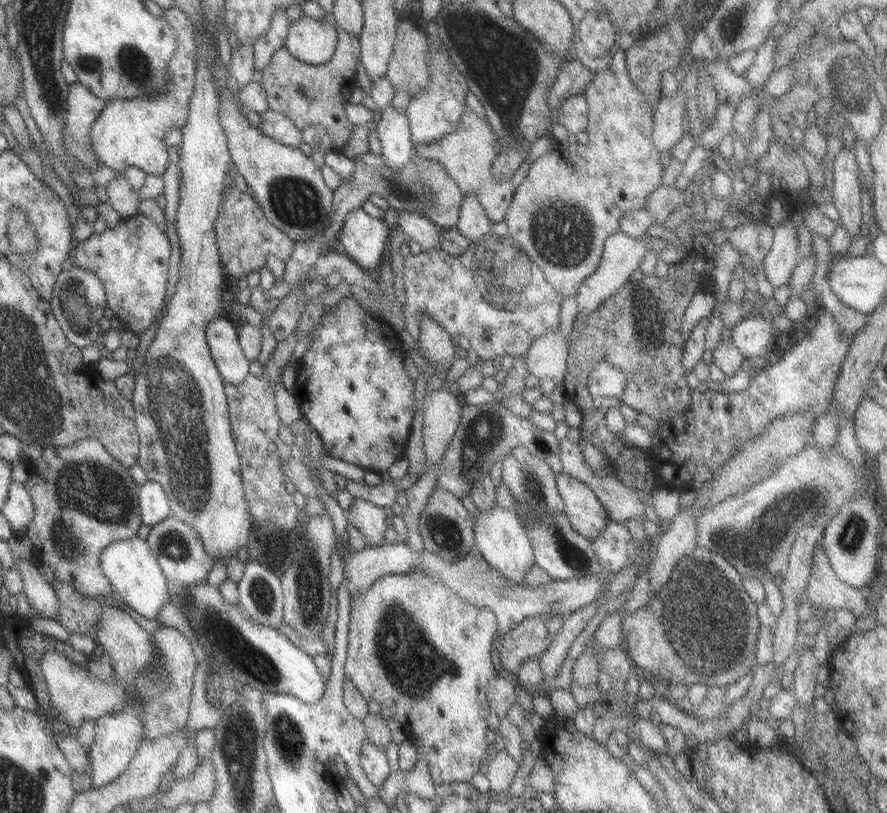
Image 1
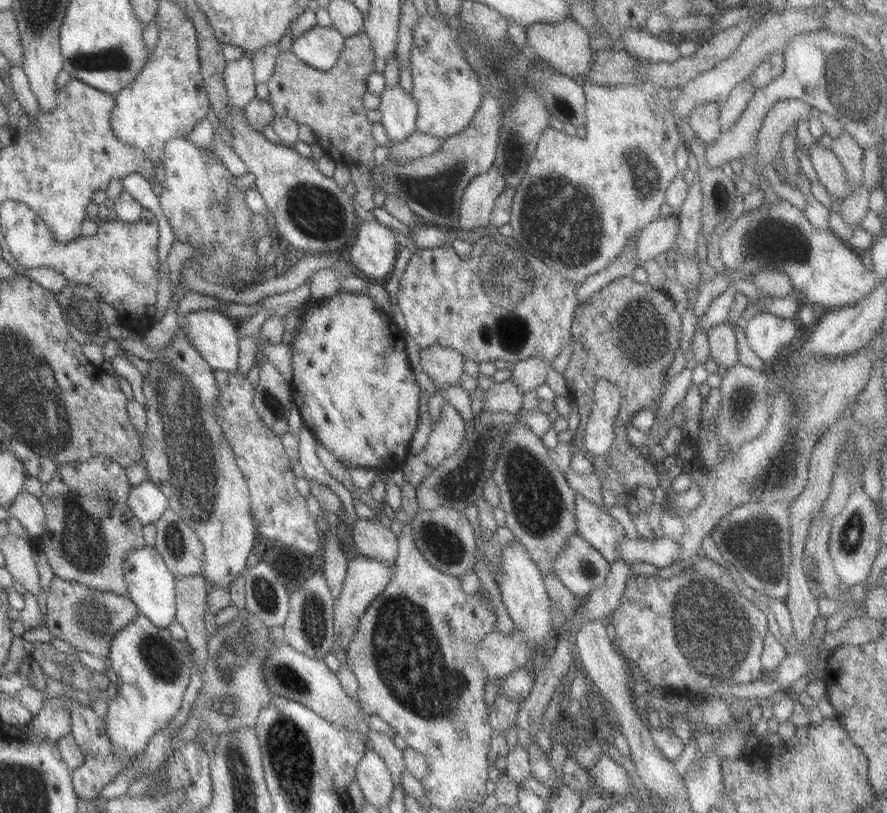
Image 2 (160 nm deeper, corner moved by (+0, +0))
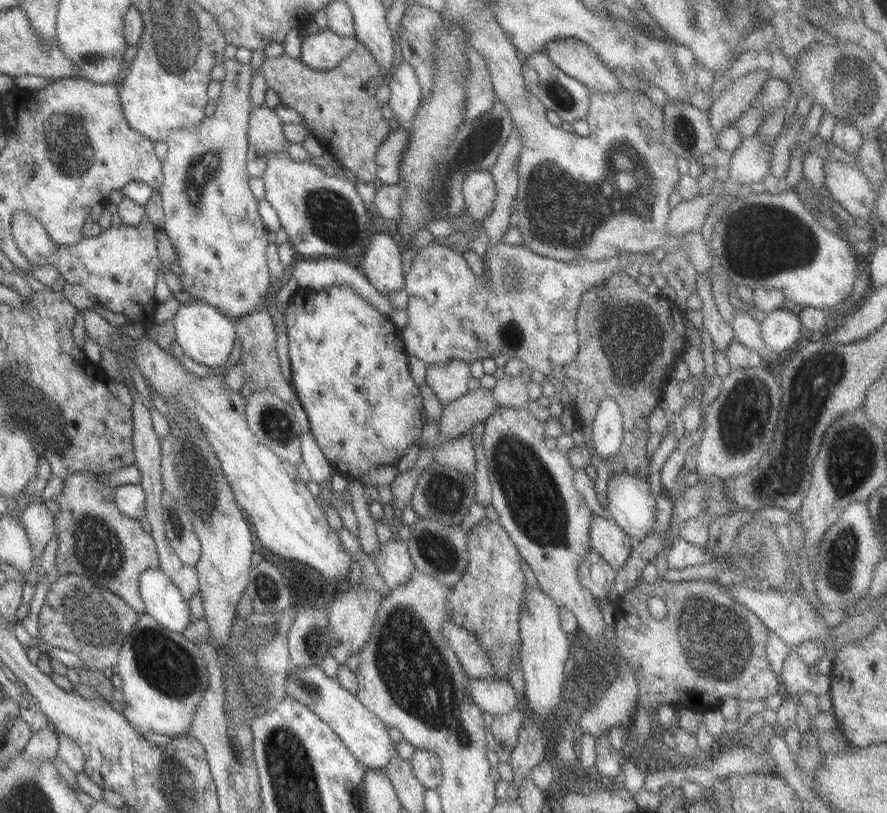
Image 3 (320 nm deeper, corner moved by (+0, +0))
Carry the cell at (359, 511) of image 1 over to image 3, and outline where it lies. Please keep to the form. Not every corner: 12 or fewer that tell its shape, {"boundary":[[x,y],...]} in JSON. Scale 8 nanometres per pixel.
{"boundary":[[403,541],[380,542],[369,554],[387,588],[414,571]]}

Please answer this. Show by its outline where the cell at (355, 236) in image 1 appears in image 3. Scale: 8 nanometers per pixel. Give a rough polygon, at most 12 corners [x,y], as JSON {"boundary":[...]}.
{"boundary":[[369,237],[358,268],[379,294],[402,288],[400,244]]}

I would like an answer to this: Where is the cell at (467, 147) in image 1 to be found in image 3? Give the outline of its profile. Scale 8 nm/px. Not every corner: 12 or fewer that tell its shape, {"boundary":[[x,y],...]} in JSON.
{"boundary":[[391,130],[377,147],[374,163],[381,185],[399,182],[408,131]]}

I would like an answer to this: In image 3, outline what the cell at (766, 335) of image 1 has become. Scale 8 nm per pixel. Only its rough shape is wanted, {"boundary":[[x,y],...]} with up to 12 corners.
{"boundary":[[783,308],[757,320],[771,352],[787,350],[801,336],[799,317]]}

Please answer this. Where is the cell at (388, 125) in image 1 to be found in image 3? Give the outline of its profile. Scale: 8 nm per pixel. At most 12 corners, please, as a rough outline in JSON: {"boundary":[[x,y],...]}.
{"boundary":[[412,66],[390,74],[386,104],[407,131],[422,98]]}

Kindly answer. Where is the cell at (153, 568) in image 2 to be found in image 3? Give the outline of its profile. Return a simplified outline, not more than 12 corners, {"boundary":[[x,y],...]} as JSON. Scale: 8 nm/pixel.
{"boundary":[[161,569],[144,570],[144,613],[174,633],[190,626],[189,603]]}

